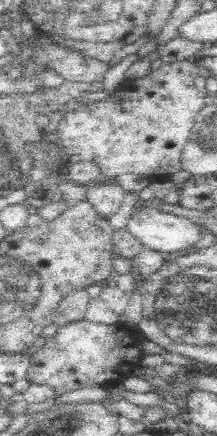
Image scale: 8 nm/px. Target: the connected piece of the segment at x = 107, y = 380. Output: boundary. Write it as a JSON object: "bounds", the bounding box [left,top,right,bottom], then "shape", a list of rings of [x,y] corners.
{"bounds":[26,319,139,395],"shape":[[[87,319],[75,321],[58,328],[53,338],[33,354],[26,379],[31,383],[47,384],[57,390],[56,395],[83,387],[115,384],[129,377],[136,369],[139,348],[135,337],[116,324],[107,325]]]}

